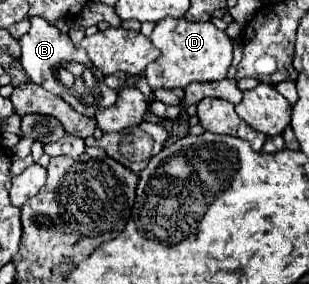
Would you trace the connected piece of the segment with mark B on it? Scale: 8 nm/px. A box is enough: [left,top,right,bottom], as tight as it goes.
[20,16,118,118]

